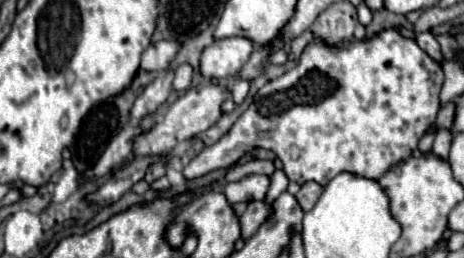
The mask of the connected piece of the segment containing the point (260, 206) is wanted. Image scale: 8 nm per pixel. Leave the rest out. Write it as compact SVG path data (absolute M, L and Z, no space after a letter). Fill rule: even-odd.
M265 199L261 201L249 201L245 213L241 215L241 235L243 239L249 239L253 233L257 233L257 229L271 217L273 205Z

